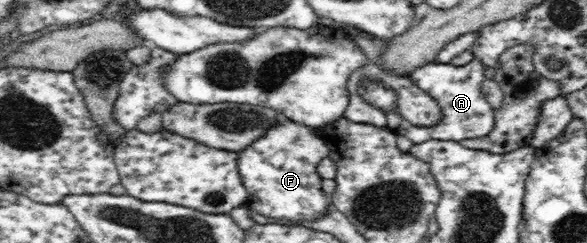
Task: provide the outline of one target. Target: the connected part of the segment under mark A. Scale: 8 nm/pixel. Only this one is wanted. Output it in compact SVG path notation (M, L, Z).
M474 59L469 64L455 66L450 63L431 64L416 68L410 75L411 82L426 92L440 105L441 120L433 126L414 126L404 124L404 118L387 118L387 127L396 136L405 136L412 144L420 144L427 140L463 141L487 136L494 127L494 109L482 96L484 78L483 64Z

